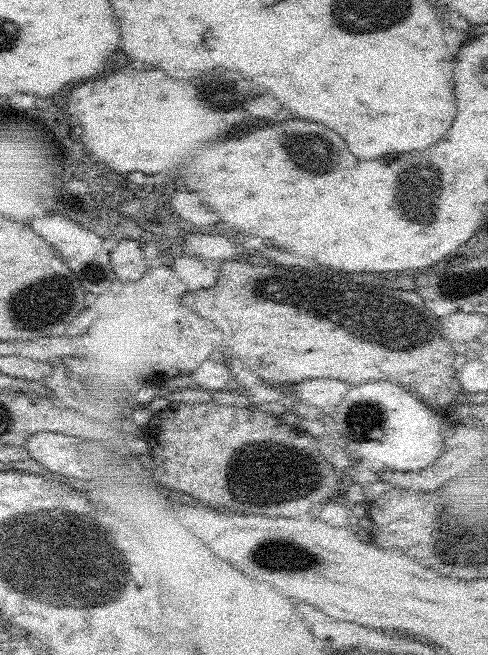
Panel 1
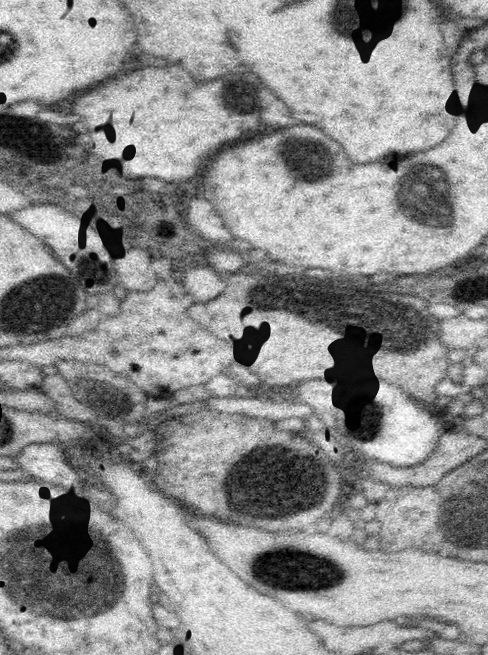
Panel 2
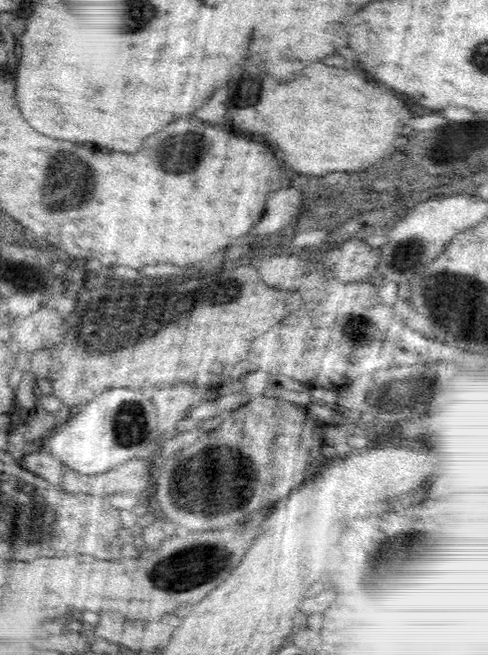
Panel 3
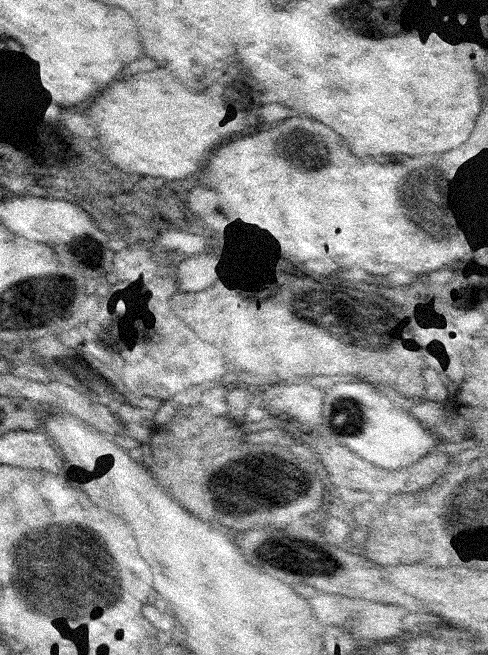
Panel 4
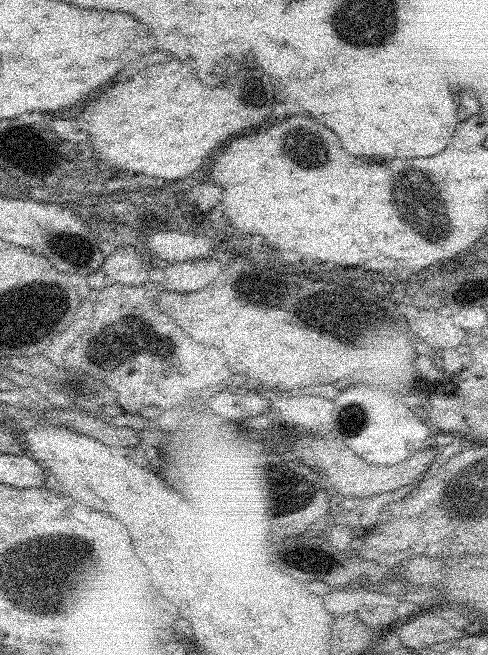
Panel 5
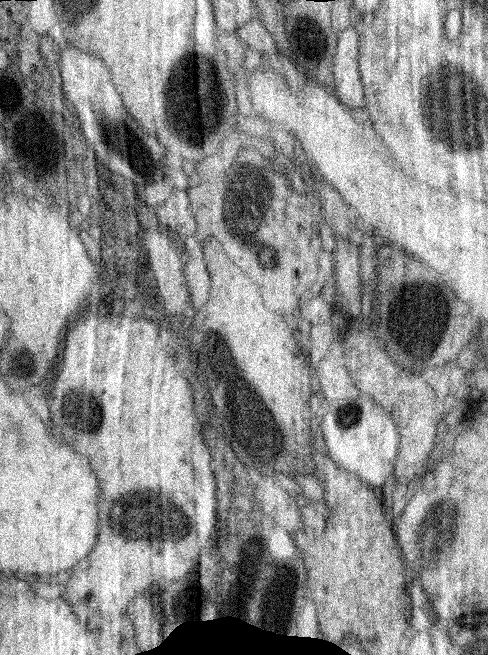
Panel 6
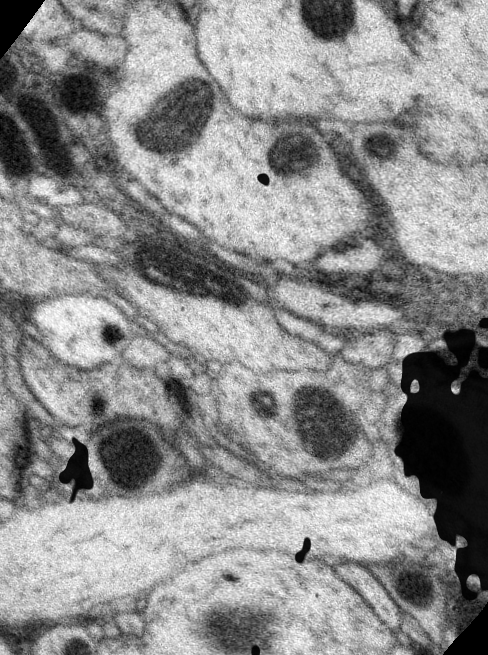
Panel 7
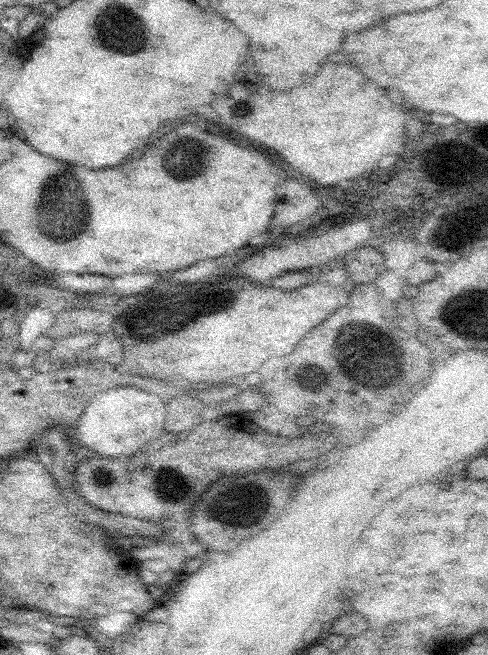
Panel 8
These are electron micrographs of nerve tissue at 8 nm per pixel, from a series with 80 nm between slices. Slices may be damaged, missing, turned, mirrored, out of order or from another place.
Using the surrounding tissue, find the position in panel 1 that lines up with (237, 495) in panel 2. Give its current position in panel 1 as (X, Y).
(234, 490)

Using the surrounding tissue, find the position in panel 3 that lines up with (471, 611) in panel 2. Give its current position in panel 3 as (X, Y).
(32, 607)

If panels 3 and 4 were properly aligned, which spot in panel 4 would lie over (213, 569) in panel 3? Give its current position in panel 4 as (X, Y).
(267, 558)

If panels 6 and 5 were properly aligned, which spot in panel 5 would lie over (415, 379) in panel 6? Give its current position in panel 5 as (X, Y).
(328, 487)

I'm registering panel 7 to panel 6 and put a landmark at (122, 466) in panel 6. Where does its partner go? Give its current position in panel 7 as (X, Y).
(229, 140)

